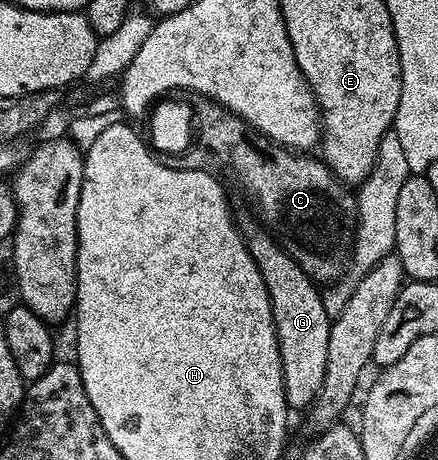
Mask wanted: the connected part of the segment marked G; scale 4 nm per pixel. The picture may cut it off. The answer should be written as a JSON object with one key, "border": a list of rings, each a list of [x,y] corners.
{"border":[[[261,234],[249,236],[246,244],[262,275],[263,283],[266,284],[267,294],[270,295],[287,405],[294,411],[302,408],[305,410],[316,400],[325,379],[331,316],[324,307],[323,294],[315,282],[294,263],[274,237]]]}

